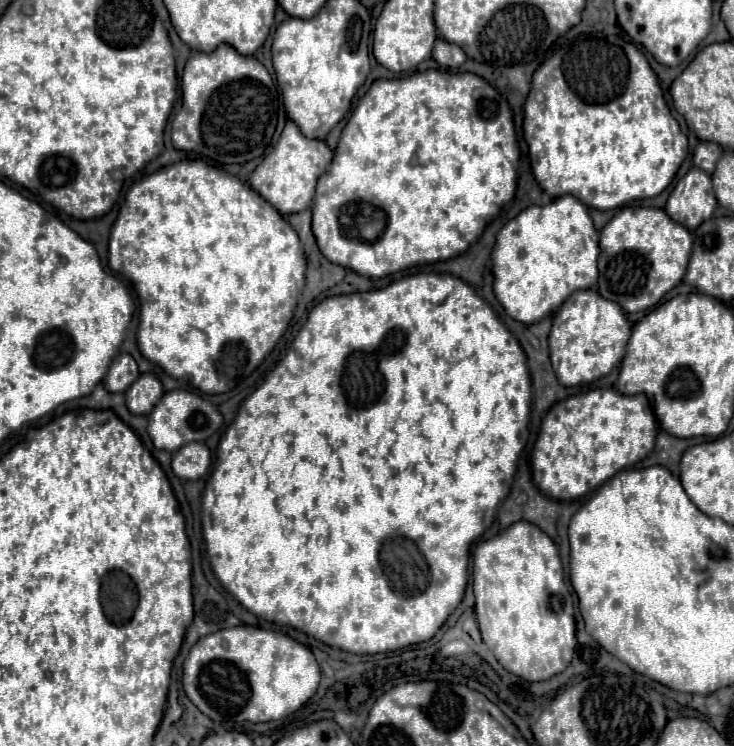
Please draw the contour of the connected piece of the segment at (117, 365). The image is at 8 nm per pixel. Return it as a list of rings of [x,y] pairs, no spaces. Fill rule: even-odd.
[[[120,353],[114,363],[110,365],[110,371],[104,377],[104,385],[110,393],[122,393],[122,389],[128,389],[130,383],[134,383],[134,379],[138,379],[140,371],[136,361],[132,359],[132,355],[128,353]]]

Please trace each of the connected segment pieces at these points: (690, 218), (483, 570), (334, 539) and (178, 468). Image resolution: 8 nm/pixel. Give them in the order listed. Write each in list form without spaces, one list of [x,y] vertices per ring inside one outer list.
[[[692,167],[672,189],[666,213],[676,223],[694,231],[702,221],[710,219],[716,209],[716,197],[712,191],[710,175],[698,167]]]
[[[516,521],[486,543],[478,543],[472,553],[472,577],[474,577],[474,613],[480,633],[488,649],[498,663],[510,673],[526,681],[546,681],[556,673],[562,673],[572,661],[576,647],[576,623],[574,623],[574,599],[564,583],[564,569],[558,553],[558,545],[534,523]]]
[[[416,273],[416,275],[406,275],[394,283],[390,283],[384,289],[374,289],[374,291],[364,291],[364,293],[350,293],[350,295],[338,295],[338,297],[328,297],[324,301],[320,301],[308,315],[306,325],[300,329],[300,333],[296,335],[292,347],[288,349],[286,357],[274,367],[274,371],[266,377],[266,381],[248,397],[244,399],[244,403],[238,409],[238,415],[234,419],[234,423],[230,425],[230,429],[226,431],[226,435],[220,441],[218,447],[218,457],[216,457],[216,467],[206,483],[206,489],[202,495],[202,531],[204,531],[204,539],[206,539],[206,551],[210,555],[210,563],[212,569],[218,577],[218,581],[234,595],[234,599],[246,607],[248,611],[256,613],[258,617],[278,623],[278,625],[288,625],[288,627],[296,627],[308,635],[312,635],[314,639],[338,647],[342,651],[348,653],[386,653],[386,651],[396,651],[414,643],[422,643],[428,641],[436,635],[436,631],[444,625],[444,621],[450,617],[450,613],[460,605],[462,597],[464,597],[464,589],[468,583],[468,555],[470,555],[470,547],[472,541],[478,539],[490,525],[496,513],[498,503],[508,495],[510,485],[512,485],[512,475],[516,471],[516,461],[518,455],[528,439],[528,415],[530,415],[530,405],[532,405],[532,385],[530,385],[530,373],[528,373],[528,365],[526,365],[526,355],[518,343],[518,339],[508,331],[508,327],[496,317],[496,313],[492,311],[492,307],[480,297],[476,295],[476,291],[464,283],[462,279],[450,275],[450,273]]]
[[[188,443],[172,457],[172,471],[180,479],[198,479],[208,471],[210,451],[206,443]]]

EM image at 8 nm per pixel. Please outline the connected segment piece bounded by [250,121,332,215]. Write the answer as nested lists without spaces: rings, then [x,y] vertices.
[[[288,121],[276,147],[264,157],[264,161],[254,169],[250,185],[258,191],[270,205],[274,205],[282,215],[304,211],[312,205],[318,177],[326,171],[332,161],[332,151],[322,139],[308,139],[302,135],[296,123]]]

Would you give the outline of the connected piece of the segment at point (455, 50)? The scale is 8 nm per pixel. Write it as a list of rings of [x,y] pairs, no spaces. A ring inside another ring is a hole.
[[[436,39],[432,57],[442,67],[450,67],[450,69],[456,69],[456,67],[460,67],[466,61],[466,53],[456,43],[450,43],[446,39]]]

